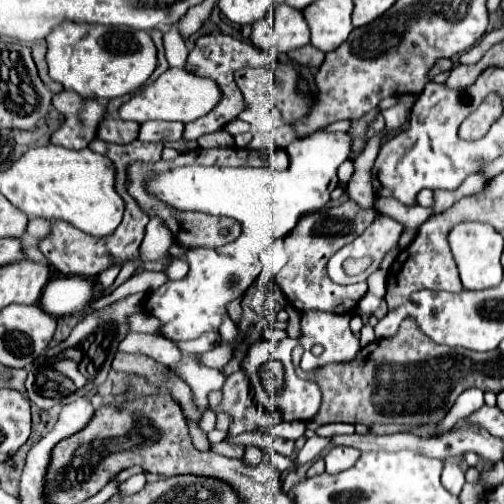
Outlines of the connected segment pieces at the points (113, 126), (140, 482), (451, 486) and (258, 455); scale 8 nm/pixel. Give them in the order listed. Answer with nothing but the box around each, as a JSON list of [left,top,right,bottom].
[[97,116,139,144],[117,472,145,496],[441,460,465,494],[243,446,263,466]]

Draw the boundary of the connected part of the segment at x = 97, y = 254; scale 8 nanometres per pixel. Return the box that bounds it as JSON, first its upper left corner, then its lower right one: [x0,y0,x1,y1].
[39,220,111,278]

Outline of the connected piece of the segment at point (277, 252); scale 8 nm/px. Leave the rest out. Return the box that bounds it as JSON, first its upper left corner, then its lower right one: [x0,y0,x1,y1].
[143,132,351,340]

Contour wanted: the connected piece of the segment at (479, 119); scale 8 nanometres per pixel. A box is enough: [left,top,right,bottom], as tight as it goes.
[459,94,501,140]

